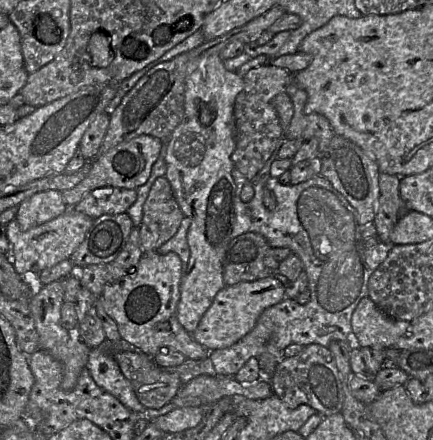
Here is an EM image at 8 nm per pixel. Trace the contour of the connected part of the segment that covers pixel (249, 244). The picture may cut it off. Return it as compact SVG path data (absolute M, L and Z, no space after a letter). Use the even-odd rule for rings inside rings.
M247 232L231 239L223 260L225 285L277 276L279 262L270 255L270 249L258 233Z

